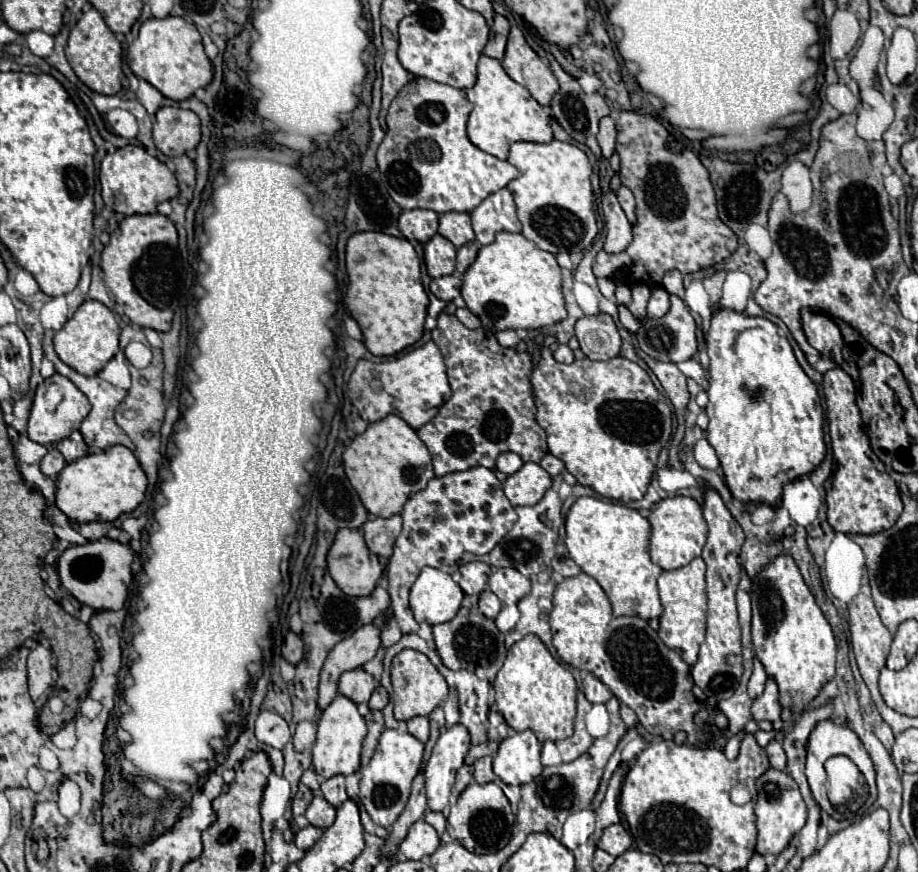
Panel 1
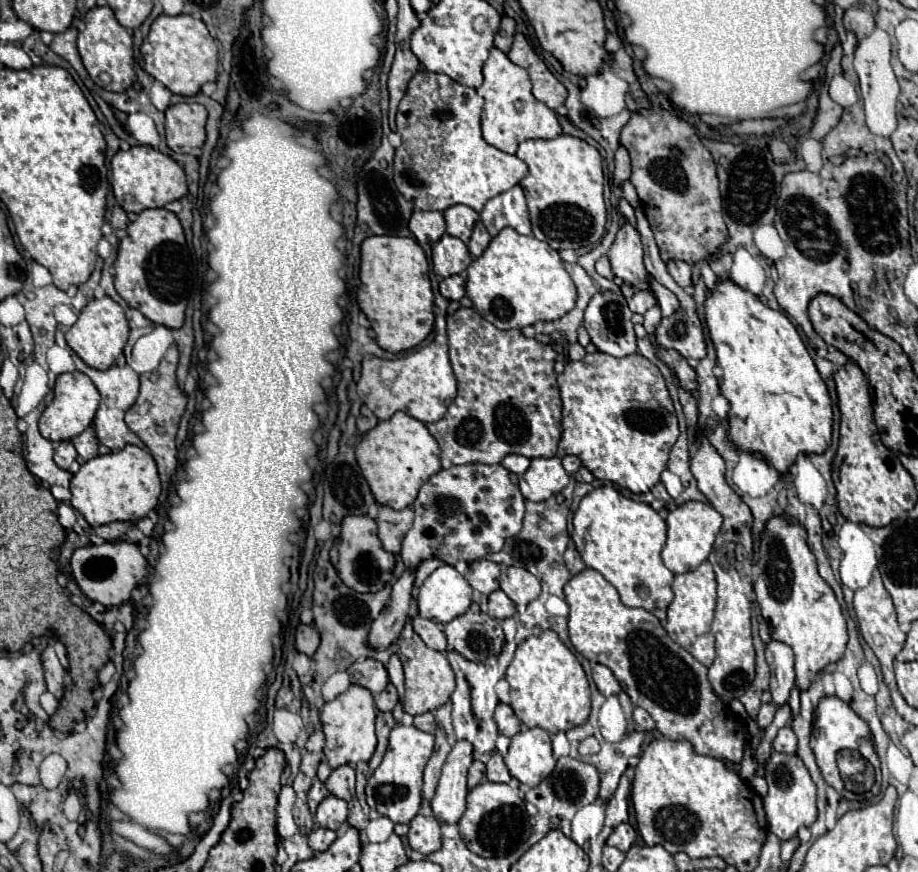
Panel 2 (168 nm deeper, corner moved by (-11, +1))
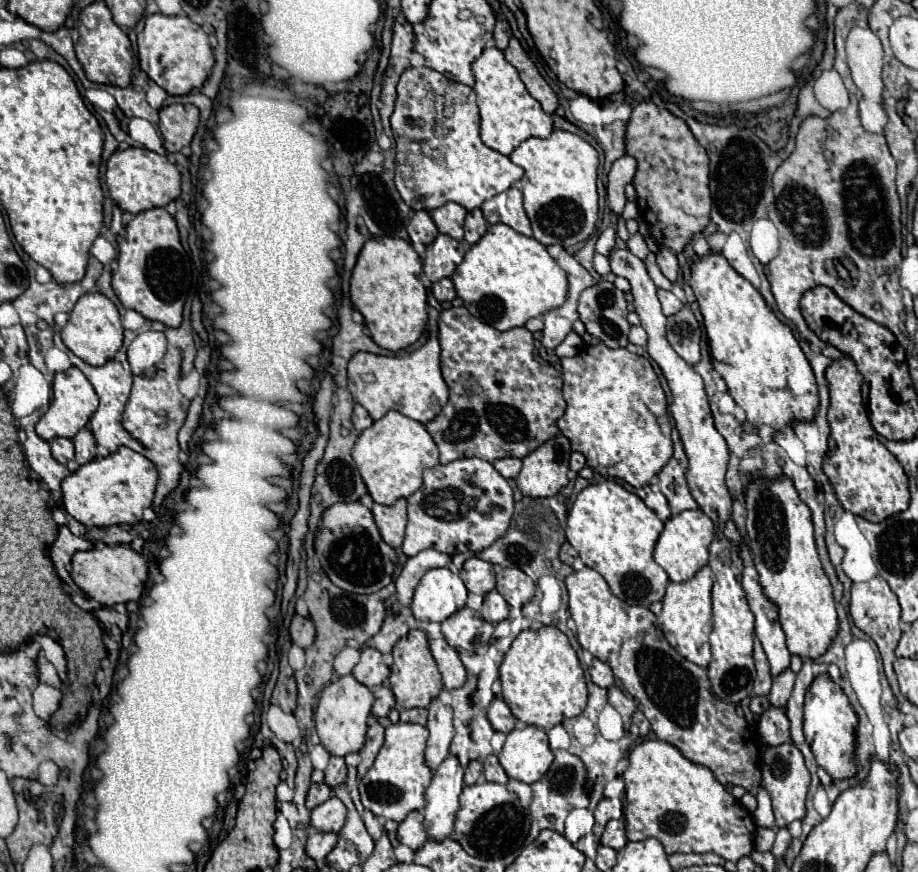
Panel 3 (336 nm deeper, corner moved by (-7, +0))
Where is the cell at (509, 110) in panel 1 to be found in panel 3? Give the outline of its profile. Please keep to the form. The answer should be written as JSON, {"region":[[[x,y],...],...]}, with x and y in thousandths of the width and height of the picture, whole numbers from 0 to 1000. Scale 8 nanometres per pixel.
{"region":[[[527,55],[525,64],[514,73],[514,80],[519,87],[516,106],[521,110],[523,124],[523,156],[529,167],[553,179],[573,158],[597,158],[601,154],[601,133],[593,128],[590,122],[575,108],[564,87],[564,80],[556,71],[551,71],[549,62],[542,55]]]}

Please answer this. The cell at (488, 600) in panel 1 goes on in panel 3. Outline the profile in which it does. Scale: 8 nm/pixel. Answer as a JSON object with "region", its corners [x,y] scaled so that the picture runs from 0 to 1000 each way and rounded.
{"region":[[[536,677],[527,683],[527,693],[525,693],[523,702],[529,713],[540,716],[540,713],[547,713],[553,709],[553,693],[540,677]]]}

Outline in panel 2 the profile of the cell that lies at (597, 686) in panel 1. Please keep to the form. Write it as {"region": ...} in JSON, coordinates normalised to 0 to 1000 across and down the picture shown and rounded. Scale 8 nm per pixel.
{"region":[[[654,760],[645,763],[645,779],[651,788],[651,792],[658,797],[658,799],[664,799],[664,797],[673,797],[678,792],[675,783],[671,781],[671,776],[667,774],[667,769]]]}

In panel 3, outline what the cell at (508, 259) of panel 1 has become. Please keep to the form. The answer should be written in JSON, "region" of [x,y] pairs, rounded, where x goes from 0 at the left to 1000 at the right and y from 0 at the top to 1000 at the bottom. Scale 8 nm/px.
{"region":[[[547,255],[534,259],[532,266],[512,282],[503,303],[492,314],[492,323],[508,356],[540,378],[571,374],[573,367],[610,351],[614,337],[619,337],[614,310],[610,310],[606,298],[595,289],[595,282]]]}

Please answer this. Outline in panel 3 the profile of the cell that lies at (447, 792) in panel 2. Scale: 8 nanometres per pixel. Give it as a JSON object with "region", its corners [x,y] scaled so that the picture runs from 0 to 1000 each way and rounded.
{"region":[[[488,867],[471,890],[468,901],[462,908],[462,950],[475,966],[486,963],[492,956],[497,931],[501,927],[499,913],[505,904],[505,885],[497,869]]]}

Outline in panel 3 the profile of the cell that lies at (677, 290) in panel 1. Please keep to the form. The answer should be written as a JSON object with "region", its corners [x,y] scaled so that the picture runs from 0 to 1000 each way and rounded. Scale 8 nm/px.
{"region":[[[719,284],[717,291],[715,291],[715,300],[717,300],[721,314],[730,323],[734,323],[736,317],[739,317],[739,298],[736,298],[736,291],[730,284]]]}

